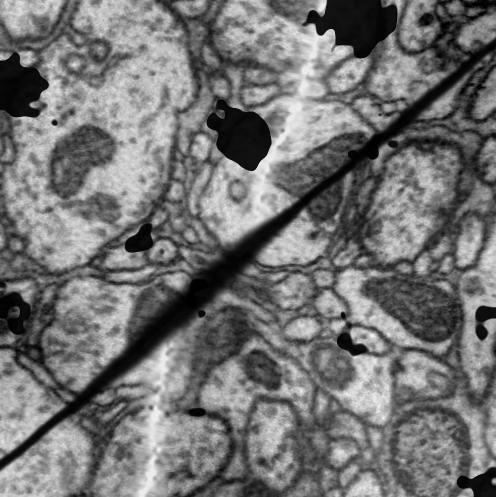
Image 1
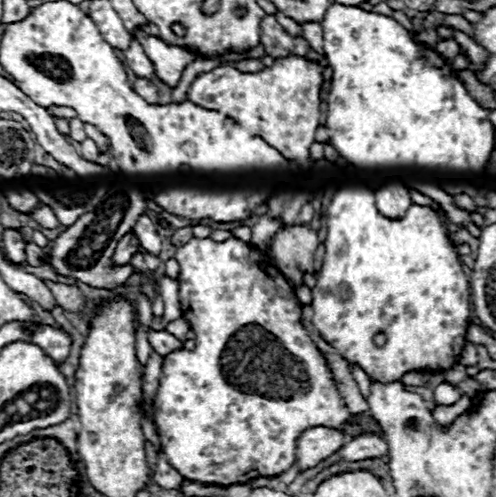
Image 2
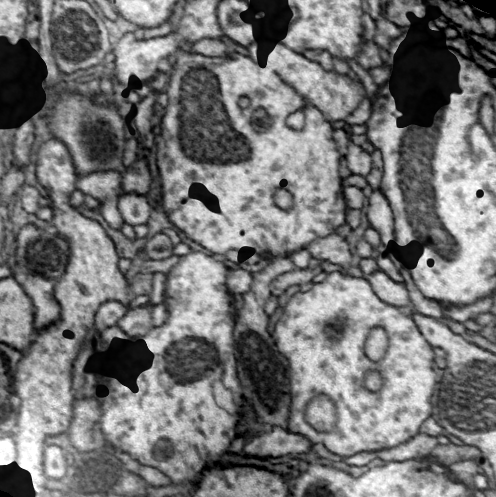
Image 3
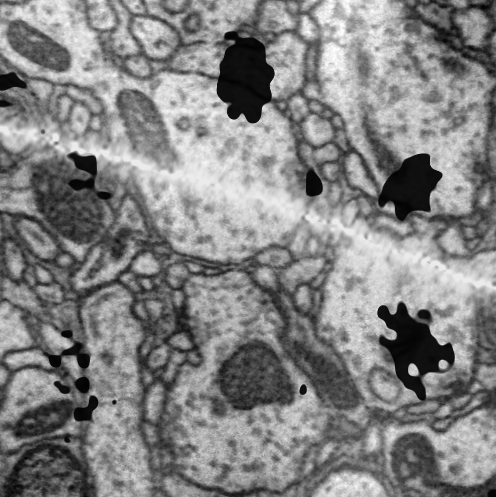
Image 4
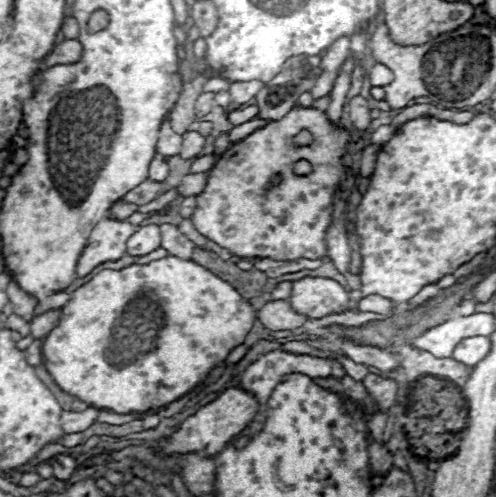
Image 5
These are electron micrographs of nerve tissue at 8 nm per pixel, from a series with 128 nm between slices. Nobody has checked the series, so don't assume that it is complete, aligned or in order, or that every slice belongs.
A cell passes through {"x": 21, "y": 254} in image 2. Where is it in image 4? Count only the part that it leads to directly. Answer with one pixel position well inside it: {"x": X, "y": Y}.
{"x": 16, "y": 263}

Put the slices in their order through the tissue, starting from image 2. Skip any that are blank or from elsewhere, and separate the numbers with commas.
2, 4, 3, 1, 5

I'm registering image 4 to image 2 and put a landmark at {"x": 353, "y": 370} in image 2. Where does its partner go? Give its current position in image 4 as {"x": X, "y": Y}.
{"x": 359, "y": 387}

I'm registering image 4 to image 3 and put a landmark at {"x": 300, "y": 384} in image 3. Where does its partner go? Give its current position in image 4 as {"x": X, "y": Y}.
{"x": 352, "y": 358}

